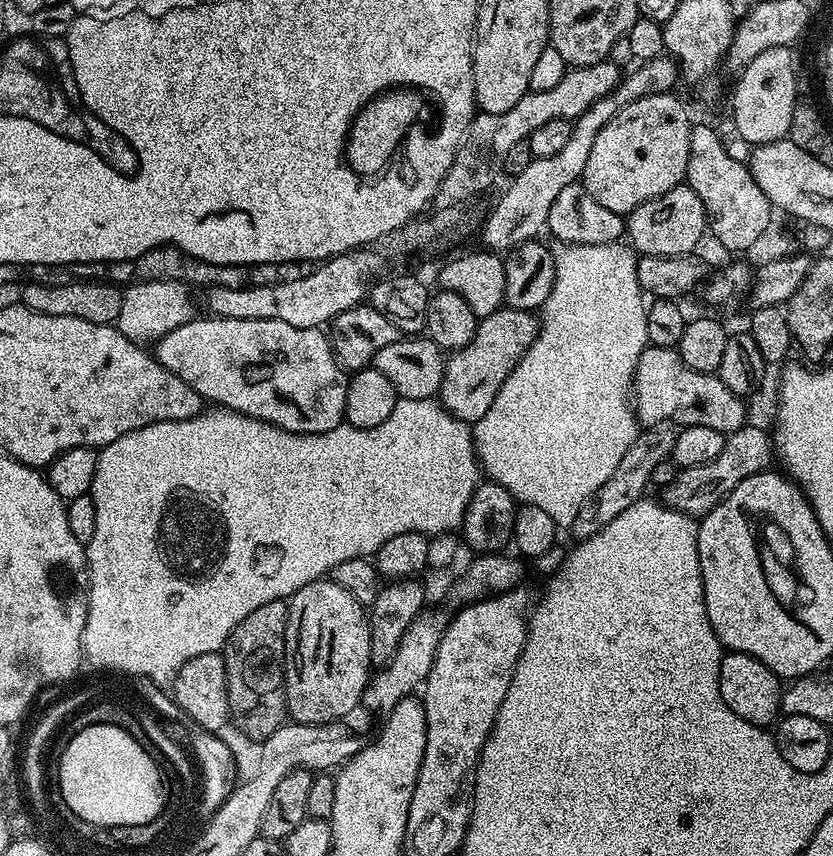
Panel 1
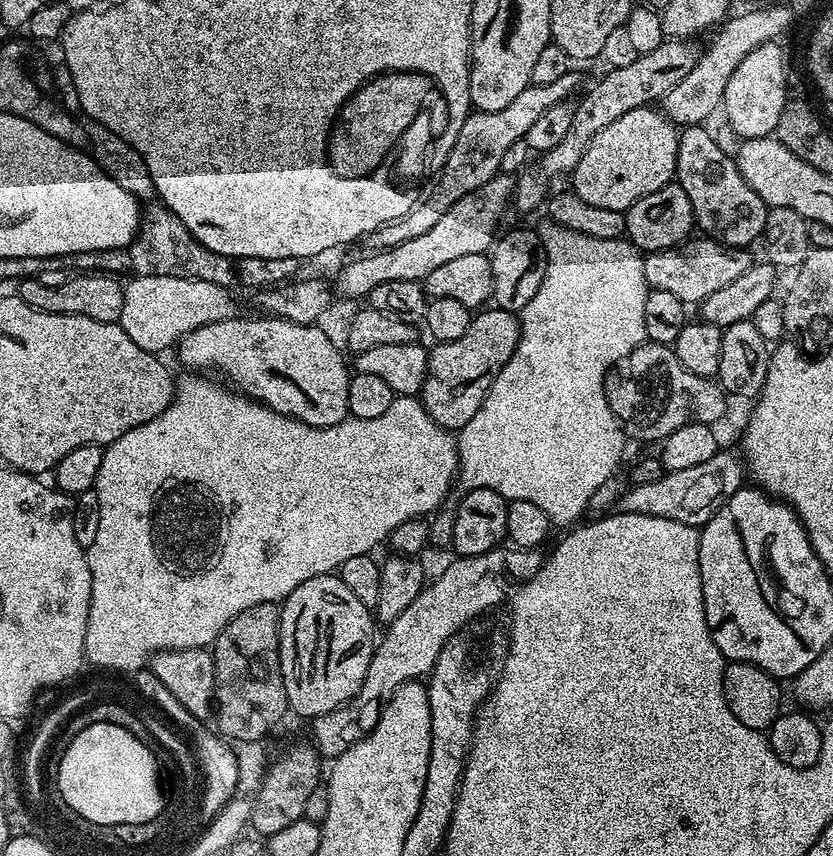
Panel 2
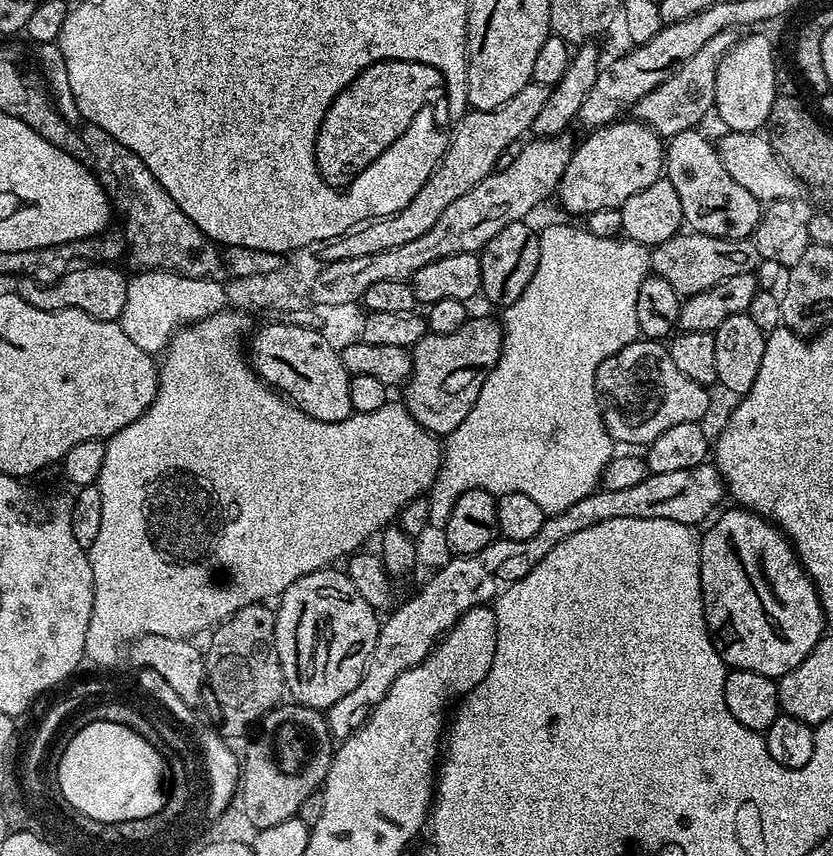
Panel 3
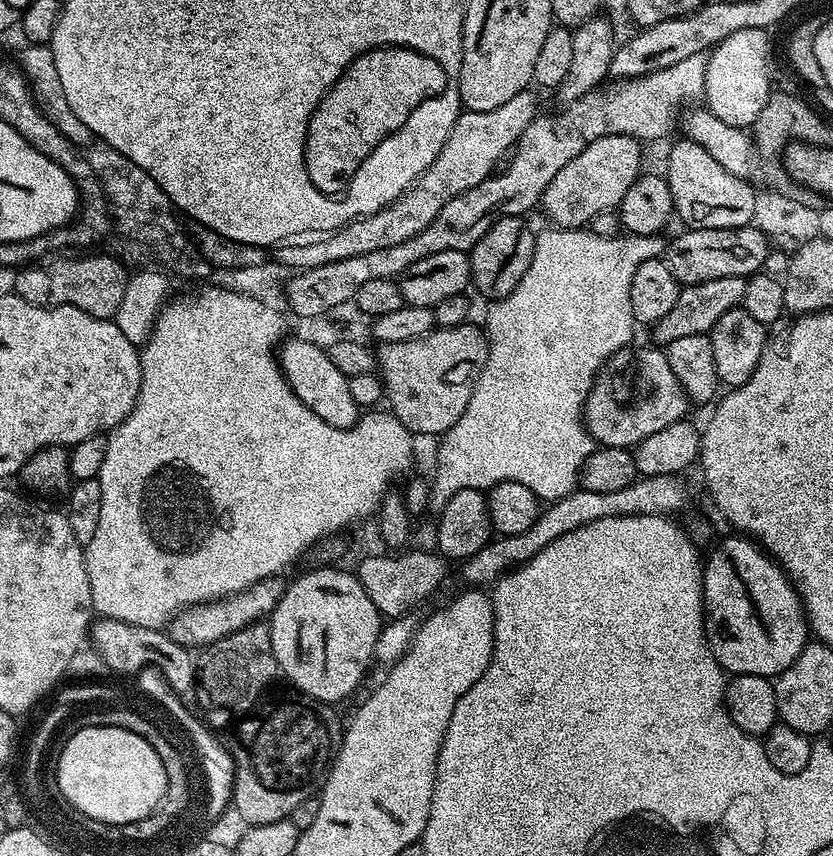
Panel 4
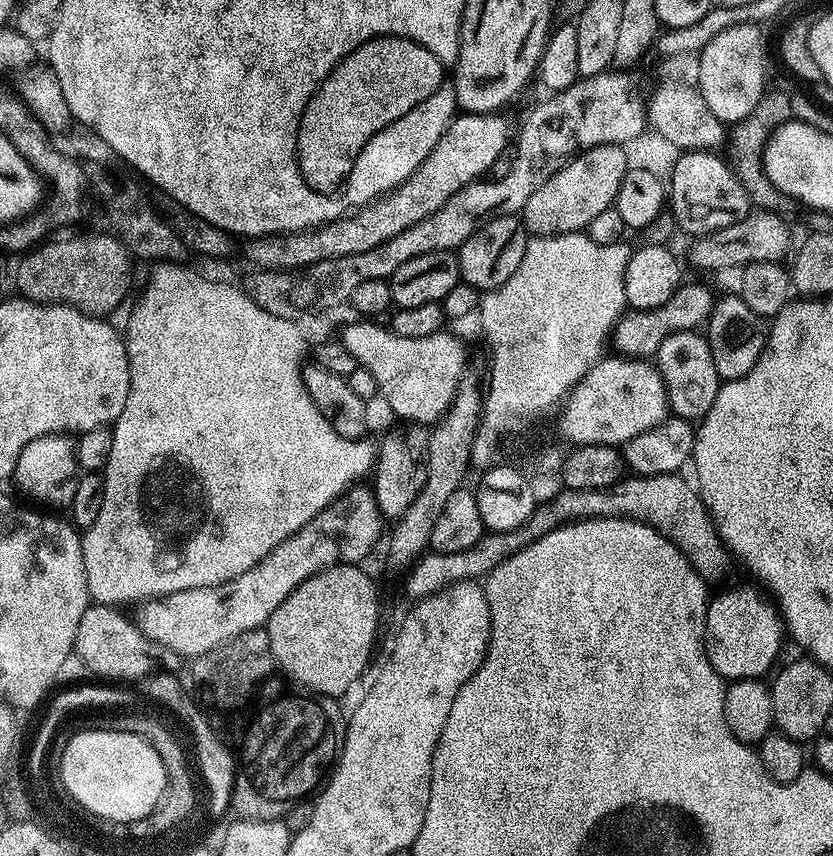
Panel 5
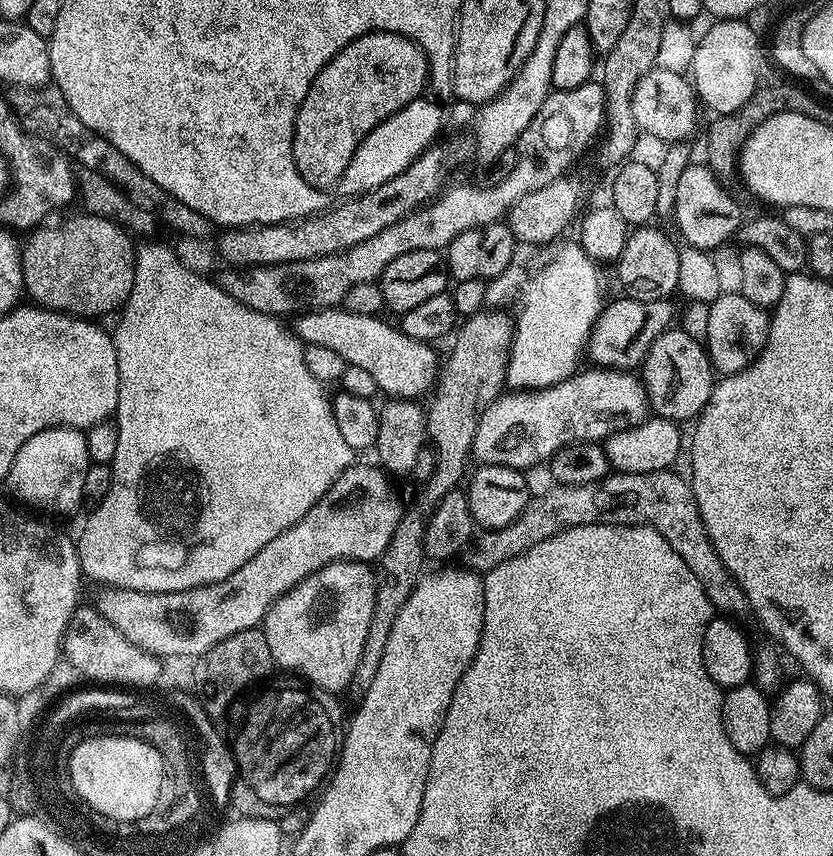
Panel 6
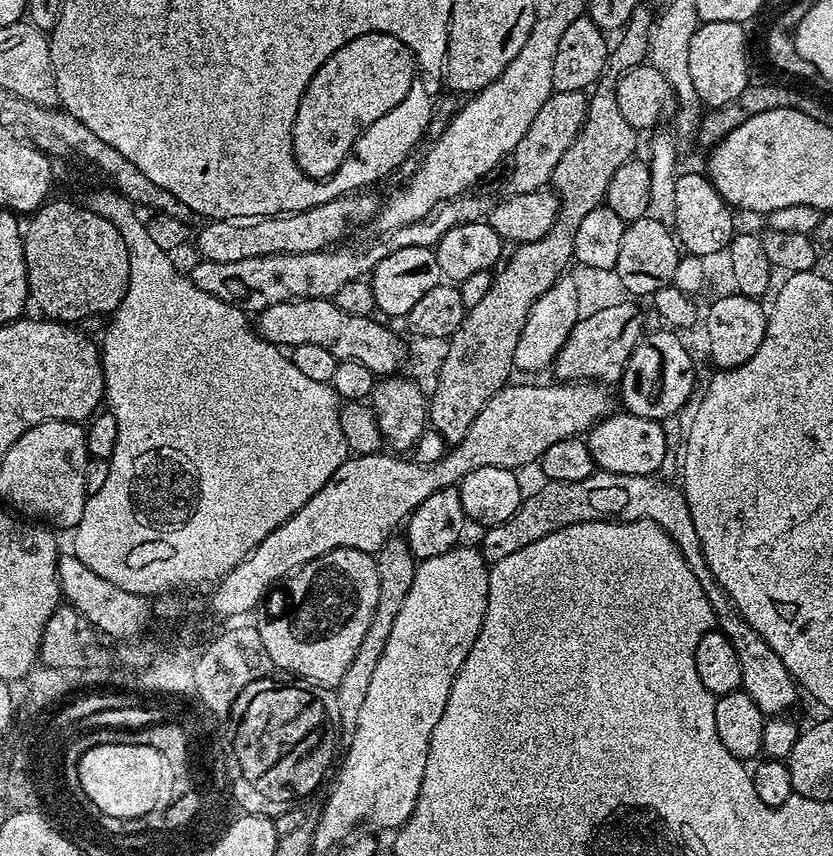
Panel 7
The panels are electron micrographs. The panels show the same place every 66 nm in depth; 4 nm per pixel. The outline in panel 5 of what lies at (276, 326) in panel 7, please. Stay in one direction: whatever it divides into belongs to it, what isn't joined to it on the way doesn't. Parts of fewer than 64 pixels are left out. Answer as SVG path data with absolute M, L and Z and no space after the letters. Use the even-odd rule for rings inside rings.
M368 318L357 319L357 324L348 324L344 333L338 336L340 343L354 354L359 367L370 370L374 374L374 382L378 382L378 396L388 403L388 408L396 416L409 420L412 424L428 424L435 426L440 423L450 410L456 392L465 379L464 367L468 364L468 348L449 330L441 330L434 334L426 334L426 338L402 338L402 334L394 334L391 327L380 325Z

